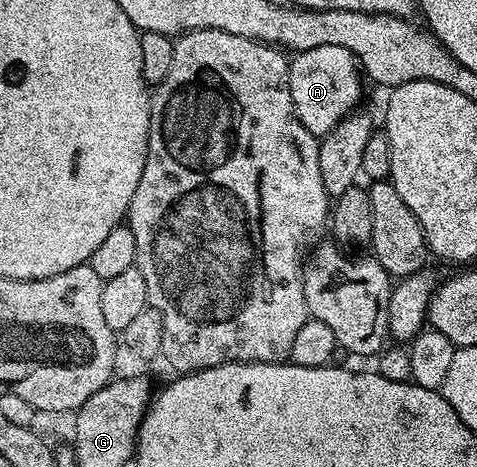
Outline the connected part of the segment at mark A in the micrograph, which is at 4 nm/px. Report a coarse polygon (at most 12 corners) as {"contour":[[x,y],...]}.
{"contour":[[342,45],[288,64],[294,113],[323,137],[357,110],[362,71]]}

